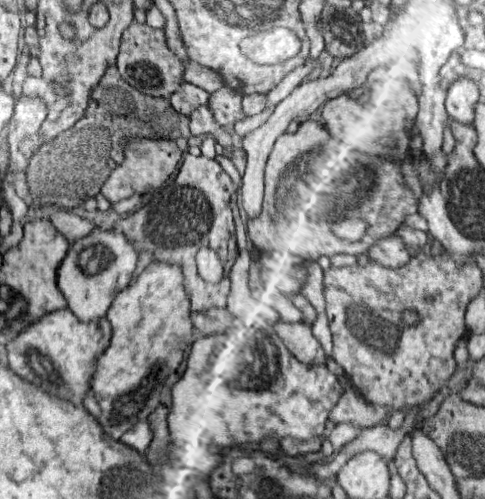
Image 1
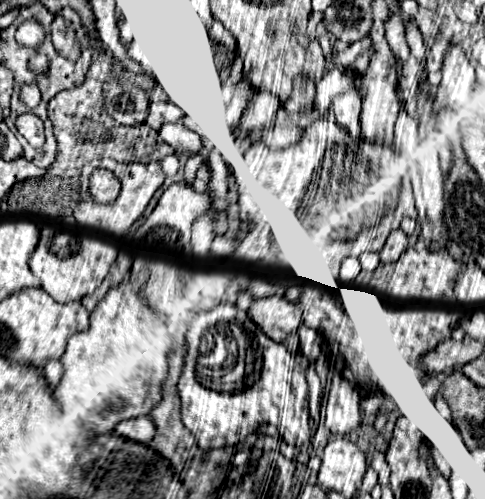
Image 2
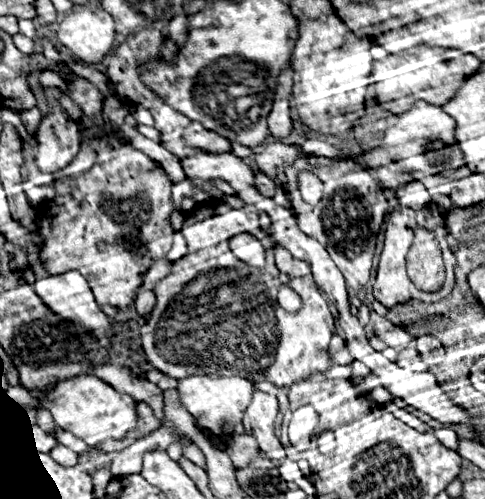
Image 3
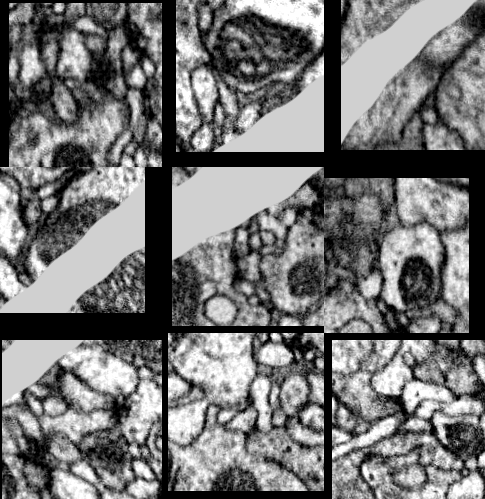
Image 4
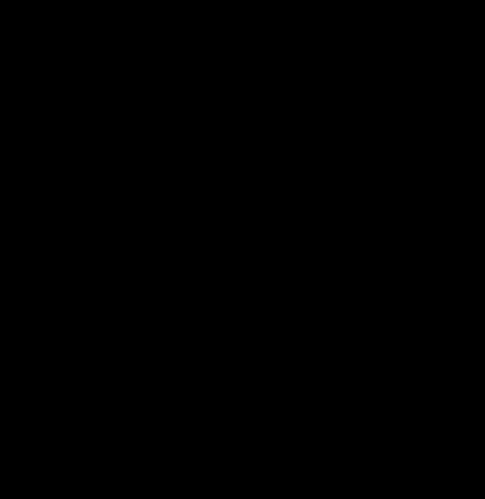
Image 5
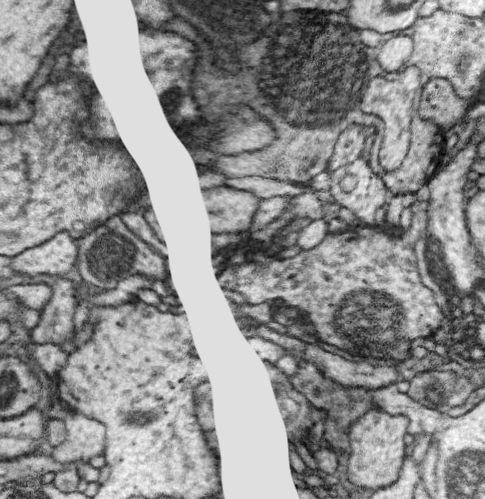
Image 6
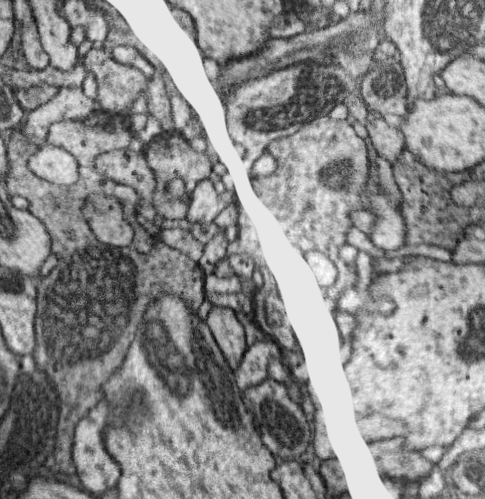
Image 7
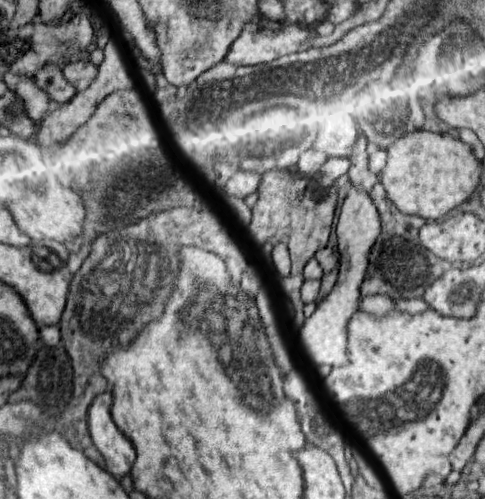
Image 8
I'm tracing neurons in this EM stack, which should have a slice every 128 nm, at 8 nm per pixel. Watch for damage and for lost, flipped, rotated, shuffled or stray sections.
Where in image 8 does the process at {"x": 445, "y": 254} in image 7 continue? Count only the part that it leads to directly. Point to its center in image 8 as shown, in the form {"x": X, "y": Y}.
{"x": 413, "y": 306}

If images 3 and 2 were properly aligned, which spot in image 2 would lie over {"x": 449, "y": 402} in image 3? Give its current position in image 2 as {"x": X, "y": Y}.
{"x": 122, "y": 54}

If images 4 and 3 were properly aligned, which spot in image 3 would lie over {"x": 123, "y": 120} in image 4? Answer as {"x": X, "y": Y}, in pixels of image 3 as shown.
{"x": 152, "y": 185}

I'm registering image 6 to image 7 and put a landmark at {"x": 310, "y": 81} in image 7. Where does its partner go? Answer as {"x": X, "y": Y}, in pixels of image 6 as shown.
{"x": 477, "y": 304}

